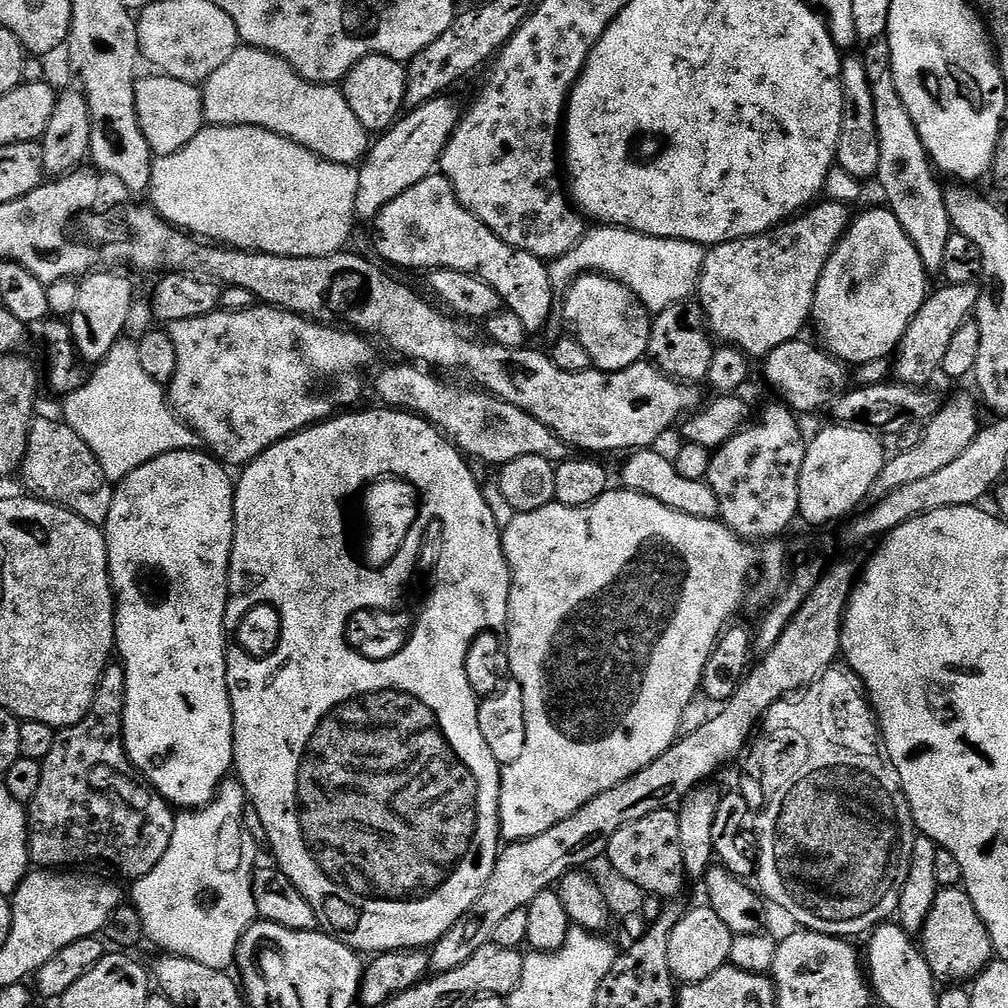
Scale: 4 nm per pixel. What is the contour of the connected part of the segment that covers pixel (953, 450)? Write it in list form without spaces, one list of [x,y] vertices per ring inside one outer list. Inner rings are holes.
[[[956,396],[949,404],[945,403],[940,411],[928,421],[924,428],[924,437],[918,446],[905,452],[897,451],[896,457],[889,459],[885,463],[882,474],[878,474],[876,487],[874,489],[877,497],[885,496],[888,492],[898,490],[900,486],[907,486],[910,482],[918,482],[921,478],[926,478],[929,474],[935,474],[937,470],[950,466],[958,454],[972,442],[982,429],[980,416],[976,413],[976,404],[968,396]]]

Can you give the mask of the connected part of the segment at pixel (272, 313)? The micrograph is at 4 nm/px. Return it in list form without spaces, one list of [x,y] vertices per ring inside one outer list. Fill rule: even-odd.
[[[260,304],[237,312],[217,310],[198,318],[174,320],[167,325],[166,331],[168,331],[170,338],[174,342],[174,350],[178,350],[178,370],[174,370],[172,383],[167,385],[166,388],[169,405],[184,423],[189,424],[200,435],[200,439],[206,445],[207,451],[228,466],[233,466],[232,464],[240,464],[239,466],[251,464],[267,448],[274,446],[279,440],[293,436],[295,432],[310,428],[313,424],[319,424],[320,421],[337,415],[341,410],[348,410],[353,406],[359,405],[356,403],[359,402],[364,388],[366,392],[366,380],[364,384],[363,378],[356,376],[356,371],[359,368],[366,367],[371,362],[372,348],[368,345],[371,343],[361,333],[355,330],[345,330],[340,326],[329,326],[323,322],[310,320],[307,316],[299,316],[293,312],[288,312],[284,308],[274,308],[271,304]]]

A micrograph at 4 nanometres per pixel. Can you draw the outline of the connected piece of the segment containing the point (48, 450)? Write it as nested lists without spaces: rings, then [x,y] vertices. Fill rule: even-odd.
[[[36,418],[32,421],[32,429],[28,431],[28,449],[22,465],[24,484],[29,488],[25,489],[37,500],[47,500],[59,508],[69,508],[86,522],[102,526],[110,514],[113,481],[106,478],[90,446],[86,446],[86,442],[74,434],[68,423],[57,420]]]

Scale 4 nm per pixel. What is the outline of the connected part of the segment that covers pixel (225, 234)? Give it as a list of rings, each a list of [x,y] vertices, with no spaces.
[[[214,124],[201,128],[200,133],[182,150],[169,156],[157,156],[152,161],[152,183],[150,185],[150,203],[156,212],[167,222],[197,238],[208,242],[215,242],[229,248],[247,248],[249,252],[265,252],[275,256],[289,256],[290,258],[322,258],[335,252],[345,251],[348,239],[352,236],[352,223],[357,223],[356,199],[358,198],[358,171],[351,164],[335,164],[323,160],[318,154],[304,148],[285,136],[274,134],[258,126],[222,126]]]

